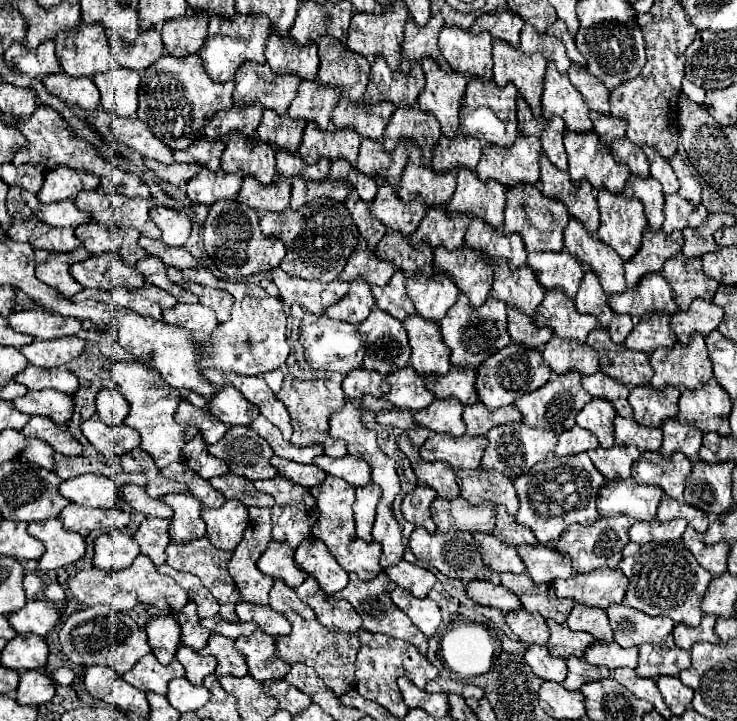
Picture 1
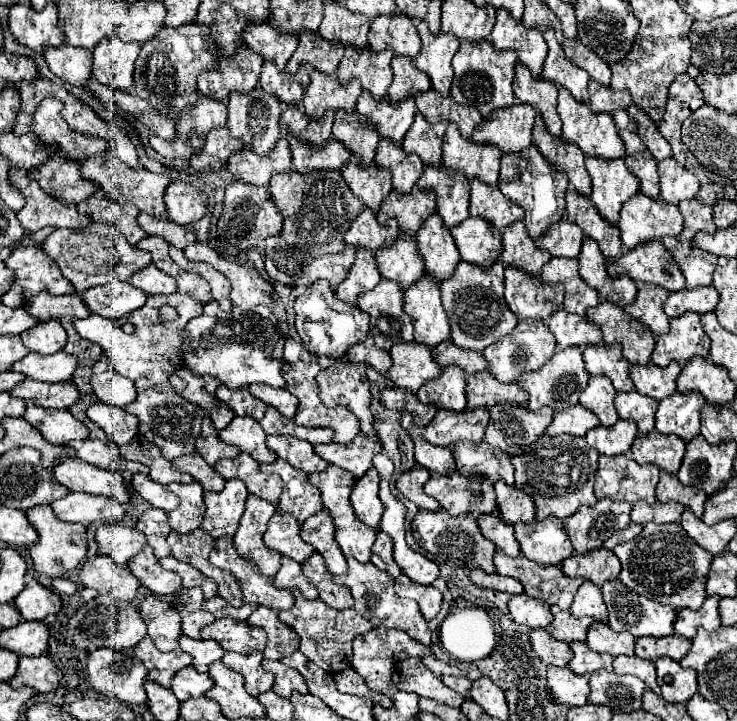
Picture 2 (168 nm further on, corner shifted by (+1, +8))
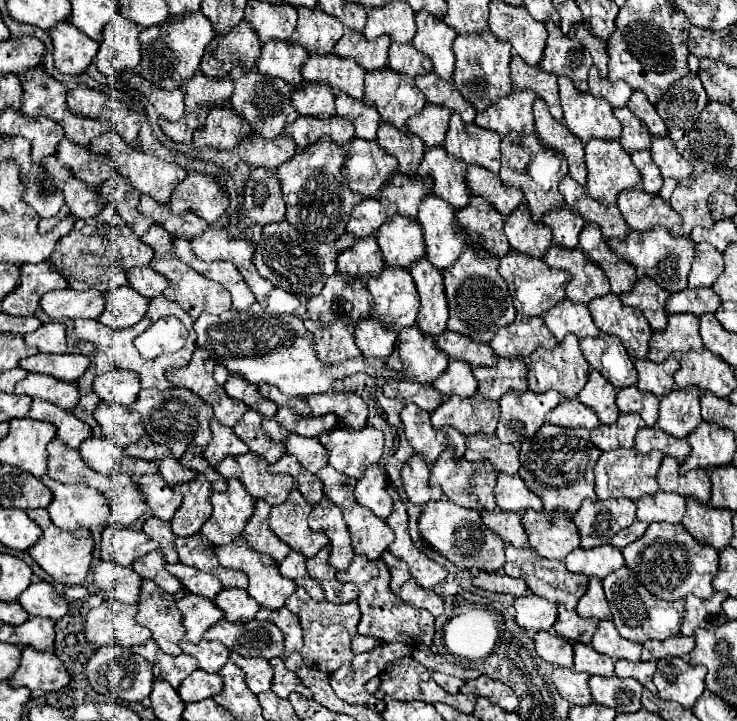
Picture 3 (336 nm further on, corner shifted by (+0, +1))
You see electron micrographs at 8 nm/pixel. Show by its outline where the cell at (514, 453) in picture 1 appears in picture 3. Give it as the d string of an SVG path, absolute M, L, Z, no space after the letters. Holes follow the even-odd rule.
M526 390L524 394L506 394L506 398L500 400L500 420L496 428L496 438L500 442L512 444L518 450L524 438L532 438L540 430L540 426L544 424L544 416L550 410L554 410L558 402L560 402L560 394L556 394L554 390L548 390L544 394L534 394L530 390Z

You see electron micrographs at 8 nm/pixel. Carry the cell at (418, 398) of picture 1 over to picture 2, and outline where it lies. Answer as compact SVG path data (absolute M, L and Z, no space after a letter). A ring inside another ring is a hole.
M397 343L389 353L393 365L385 377L397 387L417 391L425 381L441 375L439 363L431 359L431 349L419 347L419 343Z

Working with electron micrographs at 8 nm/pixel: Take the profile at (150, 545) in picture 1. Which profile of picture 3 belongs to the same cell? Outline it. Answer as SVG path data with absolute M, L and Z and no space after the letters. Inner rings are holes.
M148 518L144 522L144 532L154 542L158 542L160 552L164 554L164 560L168 564L176 564L178 562L178 554L176 554L176 548L174 548L174 534L170 530L170 522L164 522L160 518Z

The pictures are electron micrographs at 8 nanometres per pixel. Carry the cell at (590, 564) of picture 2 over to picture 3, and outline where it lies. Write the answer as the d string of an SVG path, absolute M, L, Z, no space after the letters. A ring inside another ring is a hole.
M598 546L592 550L574 550L564 560L566 568L574 574L584 574L588 578L606 578L606 574L616 572L624 566L624 556L614 546Z

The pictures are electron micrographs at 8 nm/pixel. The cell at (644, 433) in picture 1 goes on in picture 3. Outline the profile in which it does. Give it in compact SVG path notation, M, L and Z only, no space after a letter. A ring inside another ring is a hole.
M636 386L622 388L616 396L616 404L618 404L620 412L624 412L624 414L636 412L642 416L646 426L656 426L660 398L656 398L654 394L644 394L644 392L636 390Z

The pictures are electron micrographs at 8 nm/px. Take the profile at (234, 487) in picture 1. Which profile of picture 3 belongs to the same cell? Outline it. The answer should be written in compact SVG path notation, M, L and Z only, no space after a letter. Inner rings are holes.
M248 452L242 456L224 458L216 464L216 470L226 478L238 478L246 490L258 498L266 500L270 506L280 504L288 498L294 482L284 474L270 474L264 458Z

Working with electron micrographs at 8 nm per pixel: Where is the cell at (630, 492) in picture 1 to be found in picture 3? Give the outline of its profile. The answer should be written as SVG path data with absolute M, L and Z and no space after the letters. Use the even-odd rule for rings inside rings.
M634 448L628 450L608 450L602 452L596 468L594 468L594 476L596 476L596 494L600 500L608 500L608 498L630 498L630 500L640 500L644 496L652 496L658 492L658 484L656 484L656 472L658 466L662 462L662 454L658 450L654 450L652 454L636 454Z

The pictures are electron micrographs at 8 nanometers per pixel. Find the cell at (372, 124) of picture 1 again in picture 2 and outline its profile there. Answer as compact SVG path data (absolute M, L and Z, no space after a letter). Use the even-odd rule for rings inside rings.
M369 45L367 51L355 51L355 47L347 47L339 67L337 67L337 77L343 85L347 85L353 77L361 79L361 85L365 91L373 93L377 99L385 97L393 73L391 73L391 51L379 51L375 55L369 53Z

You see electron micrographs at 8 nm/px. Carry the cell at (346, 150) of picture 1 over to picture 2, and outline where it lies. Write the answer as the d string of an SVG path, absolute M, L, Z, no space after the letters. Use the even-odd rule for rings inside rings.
M321 71L309 73L311 83L307 87L307 95L303 97L305 114L312 119L319 119L328 110L332 109L353 111L357 99L363 91L359 83L349 83L349 87L339 87L339 79L335 75L323 75Z

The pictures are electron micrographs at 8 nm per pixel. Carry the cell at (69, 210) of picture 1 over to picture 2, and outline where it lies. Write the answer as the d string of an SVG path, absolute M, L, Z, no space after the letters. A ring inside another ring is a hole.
M53 155L43 163L43 167L31 171L29 175L47 191L49 195L65 203L81 203L91 197L99 187L81 177L81 165L63 159L63 155Z

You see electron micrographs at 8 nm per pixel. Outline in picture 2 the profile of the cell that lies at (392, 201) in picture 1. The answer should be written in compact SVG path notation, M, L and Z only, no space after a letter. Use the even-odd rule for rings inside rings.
M381 139L375 155L375 165L391 169L393 189L399 193L411 193L415 181L423 173L423 161L419 155L407 155L403 147L395 147L391 139Z

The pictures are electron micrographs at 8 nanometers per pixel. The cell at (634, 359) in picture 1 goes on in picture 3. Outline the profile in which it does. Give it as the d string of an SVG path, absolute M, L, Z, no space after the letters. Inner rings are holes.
M616 294L596 298L588 304L588 308L596 326L604 334L618 336L622 340L630 358L648 356L648 340L652 336L652 330L640 310L624 306Z

